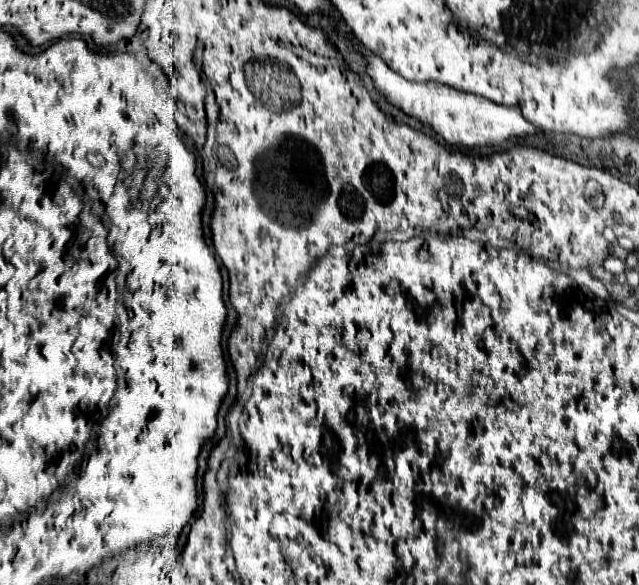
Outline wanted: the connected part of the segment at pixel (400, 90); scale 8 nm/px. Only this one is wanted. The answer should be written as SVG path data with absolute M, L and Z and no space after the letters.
M361 47L361 51L365 51L369 57L369 75L373 77L375 87L381 93L385 93L385 97L393 105L397 105L403 113L407 113L423 123L429 123L435 129L435 133L439 133L451 145L459 145L459 143L467 145L467 147L495 145L495 143L503 143L511 137L543 133L543 129L525 121L517 107L495 105L489 99L459 91L455 87L447 87L443 83L411 83L411 81L403 79L401 75L395 75L395 71L391 71L377 55L369 53L365 47Z

